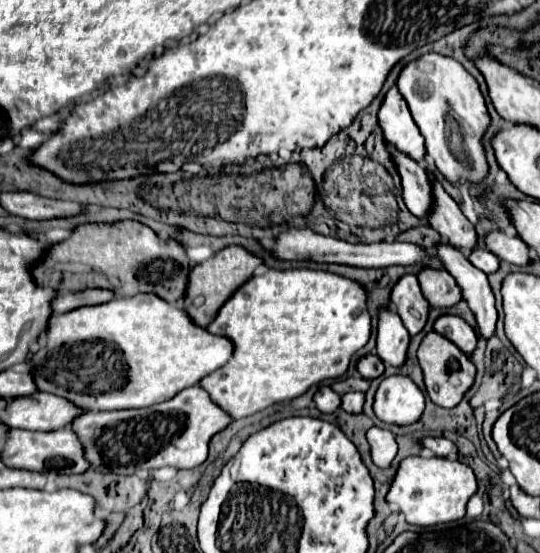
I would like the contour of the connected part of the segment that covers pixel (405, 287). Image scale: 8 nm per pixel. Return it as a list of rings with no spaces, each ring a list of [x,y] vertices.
[[[407,273],[393,285],[391,303],[397,309],[397,313],[401,315],[403,325],[407,327],[407,331],[411,335],[417,335],[425,327],[429,305],[421,293],[417,275]]]

